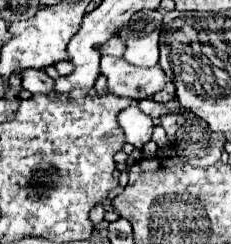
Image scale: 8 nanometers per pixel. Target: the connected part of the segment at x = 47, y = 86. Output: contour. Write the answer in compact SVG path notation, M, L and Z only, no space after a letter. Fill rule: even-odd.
M25 70L25 72L21 72L21 78L23 78L23 88L33 92L33 94L51 94L51 92L55 92L55 80L51 80L41 70Z

